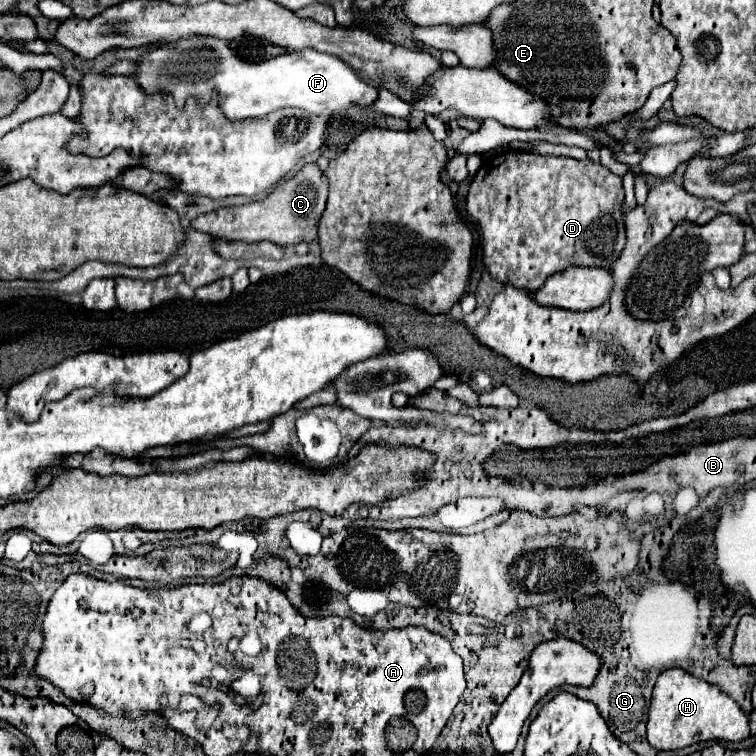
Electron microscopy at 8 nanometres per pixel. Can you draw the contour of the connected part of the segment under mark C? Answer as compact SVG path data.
M304 165L296 177L284 181L262 201L252 201L240 207L220 207L218 211L196 217L194 227L214 239L226 241L272 241L276 245L312 243L318 237L318 221L326 209L326 177L316 165Z

